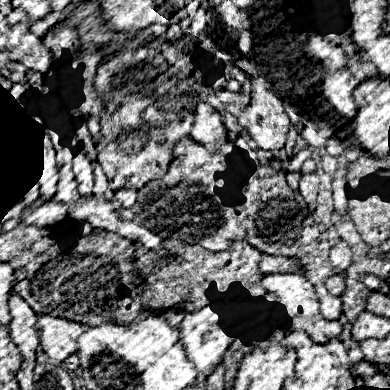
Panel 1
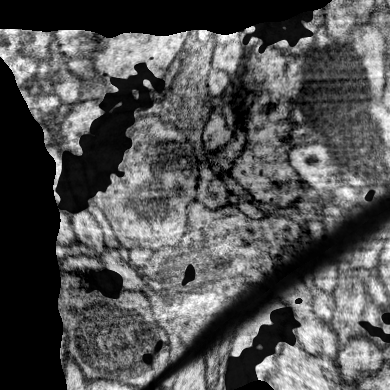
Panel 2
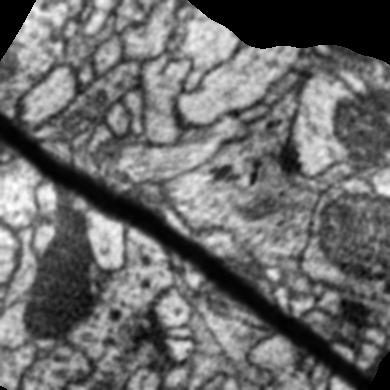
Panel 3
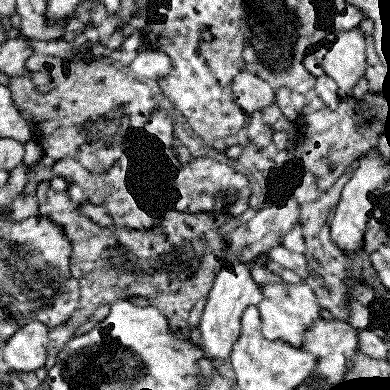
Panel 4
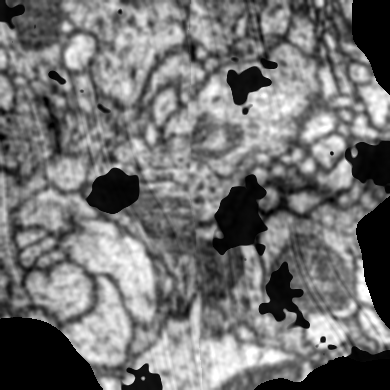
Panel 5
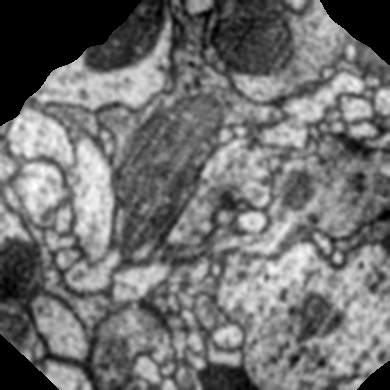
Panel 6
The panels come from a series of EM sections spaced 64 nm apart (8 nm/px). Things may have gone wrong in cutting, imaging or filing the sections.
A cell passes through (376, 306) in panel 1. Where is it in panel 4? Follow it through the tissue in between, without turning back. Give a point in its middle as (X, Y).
(362, 317)

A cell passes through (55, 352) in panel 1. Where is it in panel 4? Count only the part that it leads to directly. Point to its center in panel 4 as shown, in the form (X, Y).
(26, 351)

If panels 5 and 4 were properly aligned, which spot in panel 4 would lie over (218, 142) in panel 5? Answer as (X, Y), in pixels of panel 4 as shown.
(109, 135)

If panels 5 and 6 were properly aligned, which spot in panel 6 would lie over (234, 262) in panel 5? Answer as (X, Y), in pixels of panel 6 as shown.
(208, 108)

